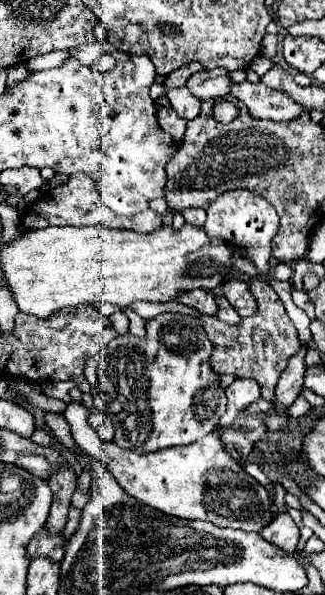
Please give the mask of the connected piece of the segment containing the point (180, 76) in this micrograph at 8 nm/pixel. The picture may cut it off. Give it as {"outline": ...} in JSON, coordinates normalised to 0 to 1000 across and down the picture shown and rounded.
{"outline":[[[594,103],[594,106],[575,106],[575,109],[563,109],[563,113],[538,116],[538,119],[526,119],[526,123],[508,129],[508,136],[502,136],[508,153],[538,150],[538,146],[563,146],[569,136],[575,136],[594,123],[606,123],[606,119],[625,119],[625,116],[618,116],[618,109],[606,109],[600,103]]]}

